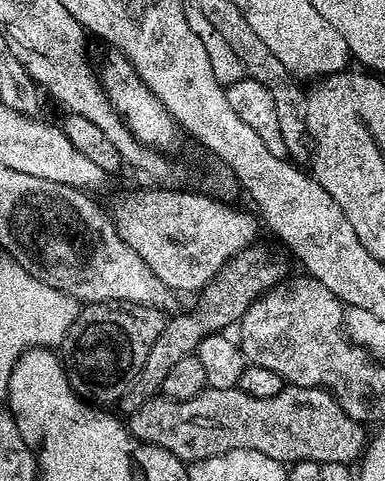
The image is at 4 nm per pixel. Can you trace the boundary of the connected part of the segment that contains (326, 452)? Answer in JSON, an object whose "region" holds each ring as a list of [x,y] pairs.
{"region":[[[290,385],[284,386],[283,391],[277,393],[276,396],[271,397],[255,397],[248,392],[242,391],[239,387],[230,387],[229,389],[217,389],[216,387],[207,387],[200,395],[193,397],[195,403],[191,403],[188,399],[181,399],[183,404],[183,411],[179,411],[179,407],[175,407],[175,411],[167,411],[167,423],[171,423],[171,431],[175,431],[175,435],[167,435],[166,451],[171,451],[173,454],[188,464],[198,464],[200,459],[208,459],[214,455],[220,455],[226,451],[233,449],[253,449],[257,453],[265,453],[265,457],[273,457],[277,462],[290,465],[292,463],[300,463],[301,461],[313,461],[317,464],[324,463],[346,463],[348,465],[354,464],[362,456],[368,442],[369,435],[366,435],[364,424],[358,423],[353,417],[349,417],[349,413],[345,413],[345,409],[341,409],[341,405],[337,402],[334,395],[330,391],[322,387],[293,387]]]}

